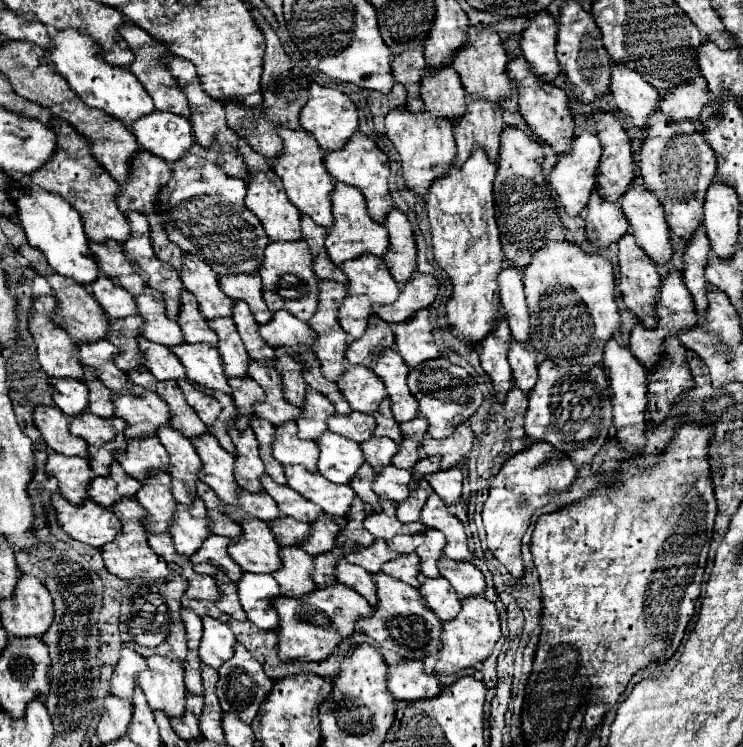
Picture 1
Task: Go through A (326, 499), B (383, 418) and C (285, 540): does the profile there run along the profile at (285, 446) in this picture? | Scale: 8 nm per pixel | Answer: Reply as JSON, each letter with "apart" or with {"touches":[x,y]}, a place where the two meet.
{"A":{"touches":[302,465]},"B":"apart","C":"apart"}

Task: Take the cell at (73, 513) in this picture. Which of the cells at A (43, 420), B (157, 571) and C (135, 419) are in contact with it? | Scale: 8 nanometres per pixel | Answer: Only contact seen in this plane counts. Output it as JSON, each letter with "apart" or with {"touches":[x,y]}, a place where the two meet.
{"A":"apart","B":{"touches":[118,532]},"C":"apart"}

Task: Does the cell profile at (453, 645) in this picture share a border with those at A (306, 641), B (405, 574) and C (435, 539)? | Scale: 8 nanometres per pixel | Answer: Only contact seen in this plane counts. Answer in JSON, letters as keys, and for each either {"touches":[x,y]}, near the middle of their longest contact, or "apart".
{"A":"apart","B":"apart","C":"apart"}

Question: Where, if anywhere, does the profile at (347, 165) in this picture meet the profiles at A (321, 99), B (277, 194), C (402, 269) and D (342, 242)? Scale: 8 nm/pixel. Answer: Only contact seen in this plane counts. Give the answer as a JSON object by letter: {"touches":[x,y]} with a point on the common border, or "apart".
{"A":{"touches":[343,145]},"B":"apart","C":{"touches":[387,212]},"D":{"touches":[364,200]}}

